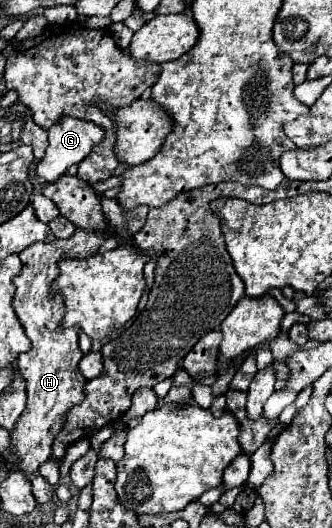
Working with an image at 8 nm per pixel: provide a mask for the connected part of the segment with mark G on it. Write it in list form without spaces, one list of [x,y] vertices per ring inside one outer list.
[[[63,116],[49,128],[49,146],[37,164],[37,176],[45,182],[55,182],[73,164],[87,158],[105,138],[105,130],[95,122]]]

